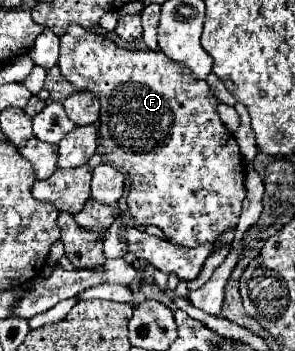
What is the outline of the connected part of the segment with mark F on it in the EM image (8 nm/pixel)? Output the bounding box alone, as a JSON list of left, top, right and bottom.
[58,22,246,248]

